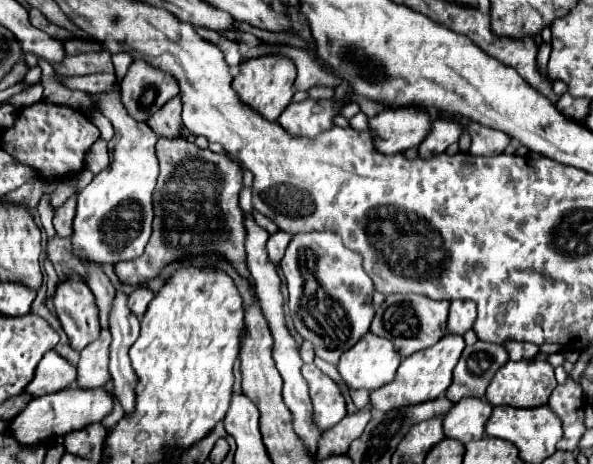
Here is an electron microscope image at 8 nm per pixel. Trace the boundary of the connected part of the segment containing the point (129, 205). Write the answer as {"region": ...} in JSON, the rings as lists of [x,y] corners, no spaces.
{"region":[[[126,53],[112,55],[116,69],[116,89],[92,95],[96,109],[104,113],[114,125],[112,139],[112,157],[108,169],[98,173],[92,183],[78,193],[76,217],[74,217],[74,233],[72,255],[76,259],[94,261],[94,263],[112,263],[130,261],[142,255],[152,225],[152,191],[158,179],[158,159],[154,153],[158,135],[146,125],[128,115],[120,101],[120,81],[124,79],[132,59]]]}

